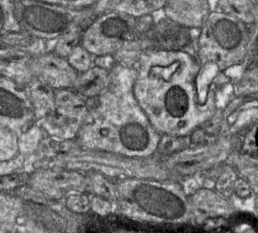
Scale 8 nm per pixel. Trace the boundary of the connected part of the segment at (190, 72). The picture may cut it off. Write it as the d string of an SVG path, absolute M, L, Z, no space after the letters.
M151 49L141 54L137 61L138 76L133 86L134 96L147 115L151 125L161 134L187 136L202 123L213 116L216 111L215 96L218 86L212 84L207 100L203 104L197 102L195 77L199 71L196 59L184 51Z

